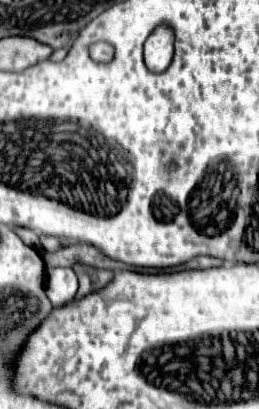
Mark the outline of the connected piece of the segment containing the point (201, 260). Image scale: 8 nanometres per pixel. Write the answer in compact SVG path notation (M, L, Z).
M197 256L193 262L185 264L183 268L213 268L213 266L221 266L223 260L219 258L211 258L211 256Z

